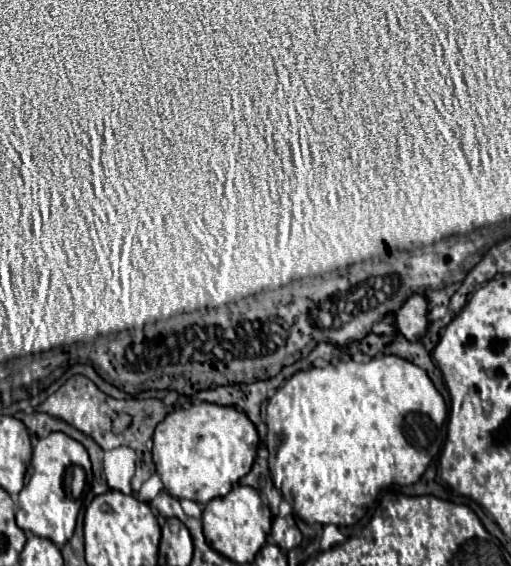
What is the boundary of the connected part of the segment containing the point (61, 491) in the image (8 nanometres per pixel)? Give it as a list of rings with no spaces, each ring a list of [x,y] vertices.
[[[60,431],[50,433],[33,447],[31,462],[27,469],[30,477],[16,501],[17,525],[38,537],[46,537],[54,541],[58,547],[62,547],[72,537],[76,527],[76,517],[80,511],[78,499],[74,499],[70,491],[74,467],[90,467],[90,457],[86,447],[82,447],[82,443],[78,443],[76,439],[62,435]]]

